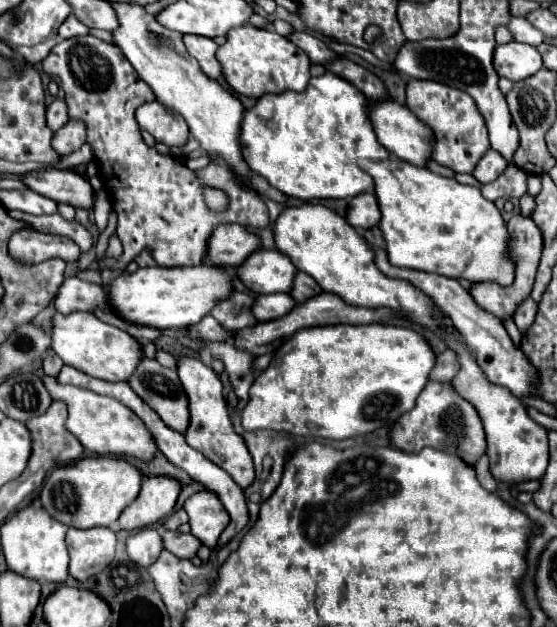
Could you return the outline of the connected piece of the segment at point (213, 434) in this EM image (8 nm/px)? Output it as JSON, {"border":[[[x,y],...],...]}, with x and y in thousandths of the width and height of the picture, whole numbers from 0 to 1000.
{"border":[[[325,568],[318,571],[318,596],[332,619],[332,628],[339,635],[339,683],[332,689],[332,702],[343,715],[364,721],[379,737],[386,737],[393,746],[400,746],[433,778],[443,778],[458,766],[454,734],[440,711],[440,702],[418,686],[418,676],[411,670],[404,635],[400,635],[400,612],[390,600],[390,593],[379,584],[368,584],[357,571]]]}

